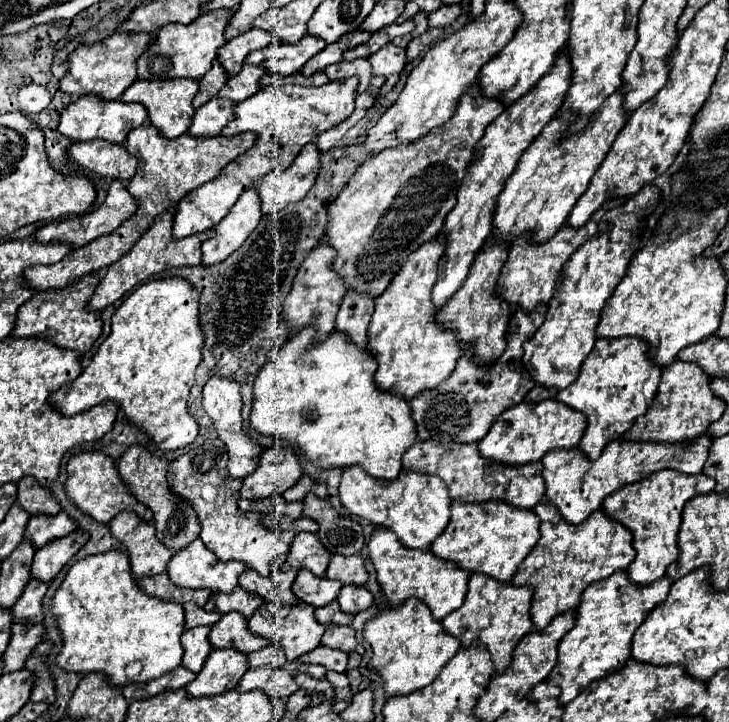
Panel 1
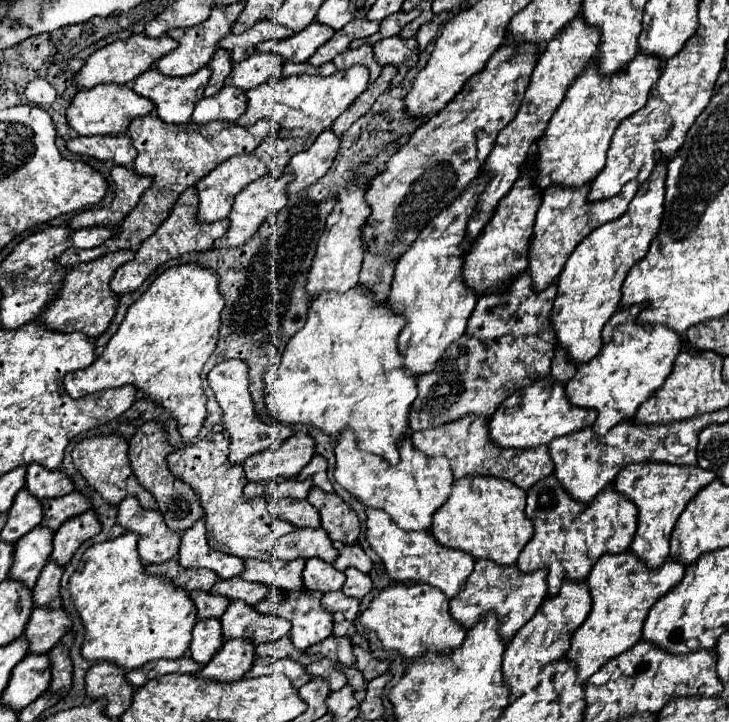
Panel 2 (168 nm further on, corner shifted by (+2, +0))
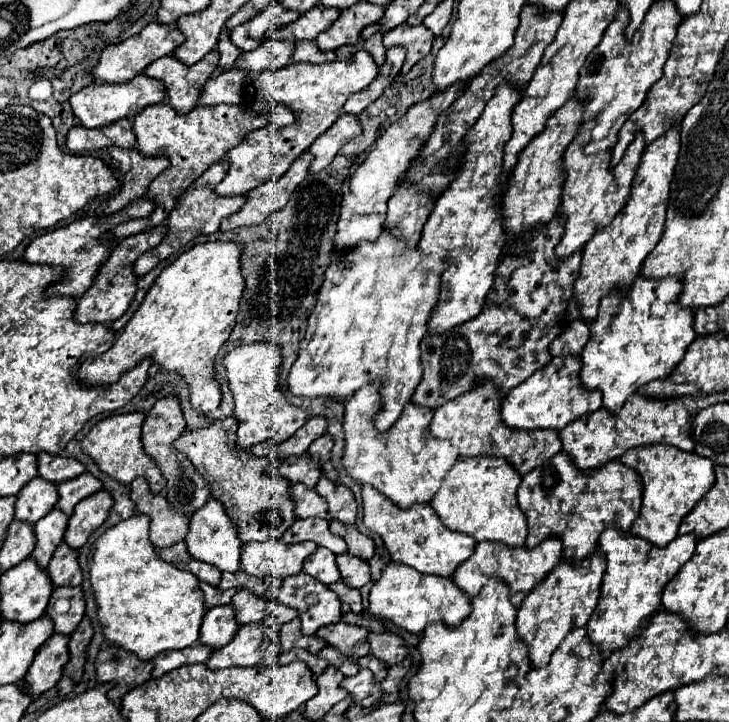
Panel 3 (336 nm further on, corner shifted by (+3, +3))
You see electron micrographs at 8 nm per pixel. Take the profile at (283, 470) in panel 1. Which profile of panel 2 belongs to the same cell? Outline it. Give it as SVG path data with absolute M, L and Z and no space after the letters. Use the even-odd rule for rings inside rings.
M297 432L285 442L249 456L243 462L243 468L247 480L251 482L263 482L277 474L289 478L297 476L299 470L305 464L309 464L313 454L315 454L315 440L307 432Z

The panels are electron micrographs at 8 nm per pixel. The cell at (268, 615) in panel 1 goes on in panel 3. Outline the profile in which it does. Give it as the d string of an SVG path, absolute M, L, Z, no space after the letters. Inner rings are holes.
M306 573L286 577L276 591L276 599L298 611L302 635L314 635L320 627L338 623L342 617L338 595Z

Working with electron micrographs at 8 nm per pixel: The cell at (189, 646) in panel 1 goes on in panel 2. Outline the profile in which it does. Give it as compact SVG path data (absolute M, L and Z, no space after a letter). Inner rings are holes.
M207 618L199 620L193 628L193 640L191 640L191 658L199 664L207 664L217 650L223 646L223 630L219 618Z

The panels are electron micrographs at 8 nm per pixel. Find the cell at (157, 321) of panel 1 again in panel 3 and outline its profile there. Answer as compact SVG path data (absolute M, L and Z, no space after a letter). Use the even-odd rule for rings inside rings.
M200 243L162 269L114 345L80 365L78 381L82 385L112 385L120 379L122 371L130 371L140 361L152 359L160 371L172 371L186 381L190 389L188 401L194 411L202 415L212 413L220 405L220 387L214 381L214 357L236 323L238 301L244 289L240 249L238 243Z

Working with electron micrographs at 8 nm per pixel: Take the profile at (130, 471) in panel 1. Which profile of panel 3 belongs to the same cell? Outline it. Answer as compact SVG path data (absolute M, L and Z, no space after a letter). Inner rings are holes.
M176 397L158 399L156 405L146 413L146 419L142 425L142 445L144 445L144 451L150 453L152 461L158 465L158 469L162 471L162 475L166 479L166 487L164 487L162 495L170 503L170 509L180 515L190 517L210 499L210 491L208 491L206 481L196 473L190 459L172 447L172 443L184 433L184 427L186 427L186 421L182 417L178 399Z

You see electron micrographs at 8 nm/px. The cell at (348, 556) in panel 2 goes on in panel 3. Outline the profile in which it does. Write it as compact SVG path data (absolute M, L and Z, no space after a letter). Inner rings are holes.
M332 521L330 523L330 531L346 541L348 555L360 557L364 561L370 561L370 557L374 555L374 543L372 543L372 539L366 537L366 535L362 535L356 527L344 527L340 521Z

